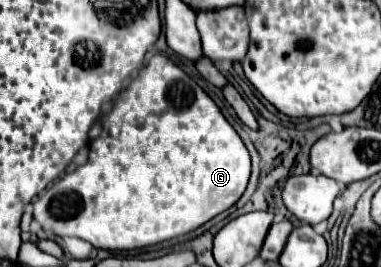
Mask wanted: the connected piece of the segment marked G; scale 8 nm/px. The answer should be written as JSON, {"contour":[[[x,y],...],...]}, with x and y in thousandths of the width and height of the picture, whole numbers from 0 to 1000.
{"contour":[[[407,202],[381,255],[365,270],[365,285],[339,315],[333,337],[323,337],[297,397],[297,412],[270,434],[270,464],[265,464],[270,494],[234,539],[234,584],[228,607],[202,622],[192,644],[171,652],[139,704],[129,704],[118,727],[102,734],[102,749],[87,764],[87,816],[108,839],[113,861],[139,869],[144,884],[197,884],[197,891],[218,891],[228,906],[239,906],[249,929],[276,929],[276,936],[349,936],[349,929],[381,929],[381,921],[402,921],[465,884],[480,884],[512,854],[522,854],[528,839],[538,839],[543,824],[554,824],[559,809],[591,794],[596,779],[606,779],[643,719],[648,689],[654,689],[654,659],[659,659],[659,584],[654,562],[643,554],[638,524],[627,517],[627,502],[617,494],[617,479],[591,449],[591,434],[580,427],[580,412],[570,404],[570,390],[538,352],[538,337],[512,315],[470,247],[459,247],[444,217]]]}

